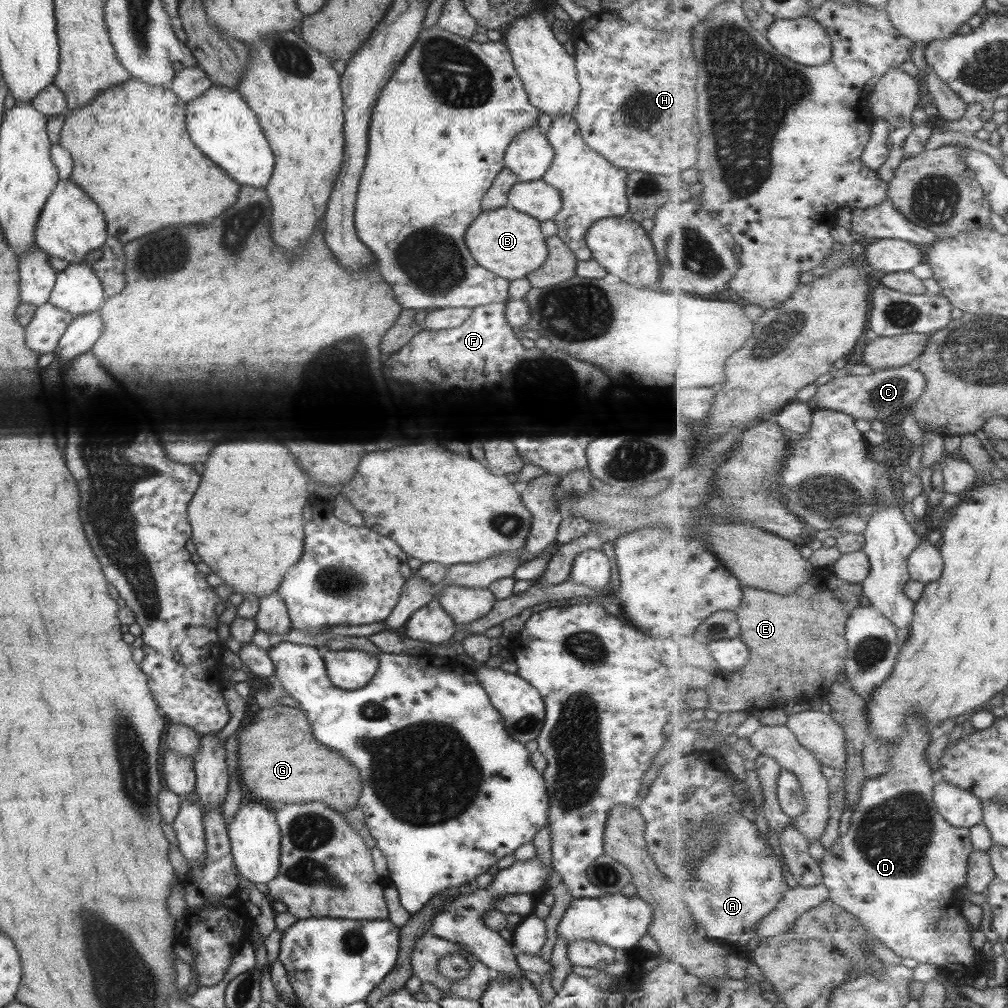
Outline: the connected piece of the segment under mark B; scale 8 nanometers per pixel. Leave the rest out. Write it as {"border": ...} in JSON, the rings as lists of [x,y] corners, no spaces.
{"border":[[[503,206],[495,210],[481,211],[467,227],[463,235],[465,247],[469,250],[473,261],[495,276],[504,278],[506,281],[520,279],[539,268],[547,259],[547,246],[543,234],[539,231],[539,222],[527,214],[520,213],[511,206]]]}

